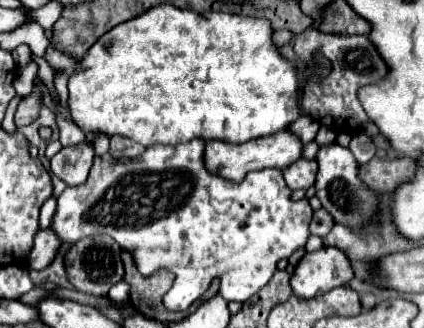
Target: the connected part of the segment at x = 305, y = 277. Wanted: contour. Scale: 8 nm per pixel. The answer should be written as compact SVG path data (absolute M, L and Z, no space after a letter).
M323 247L313 253L305 253L295 265L291 275L293 295L311 299L323 295L335 287L347 285L353 279L353 269L347 255L337 247Z

